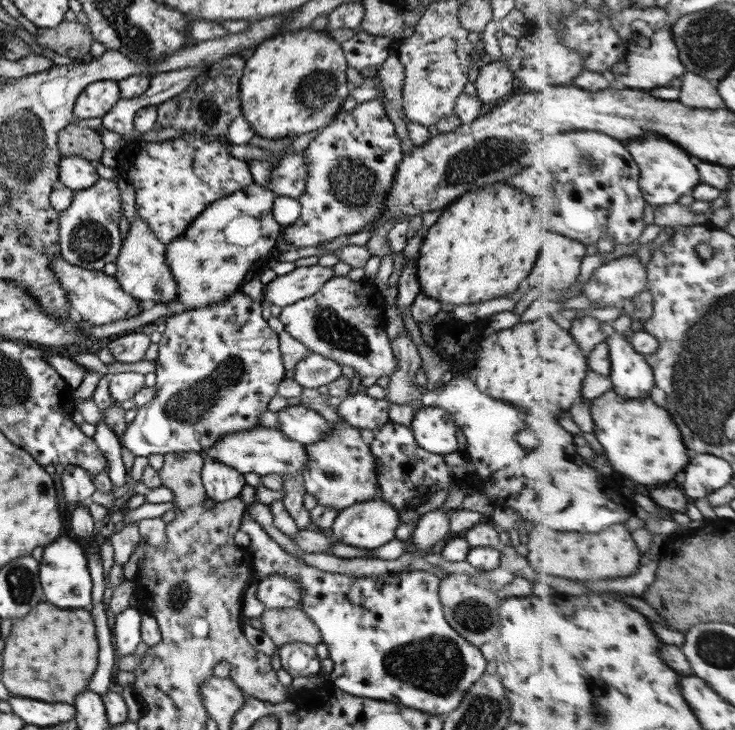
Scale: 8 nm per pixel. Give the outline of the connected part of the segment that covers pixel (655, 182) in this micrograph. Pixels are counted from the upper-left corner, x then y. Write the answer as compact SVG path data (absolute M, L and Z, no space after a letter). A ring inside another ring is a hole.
M650 134L650 138L638 138L634 142L627 143L626 146L631 149L631 153L641 166L643 191L647 201L654 207L676 204L684 194L694 195L697 187L702 184L700 162L694 162L696 156L684 150L680 144L664 136L658 138L658 134Z

